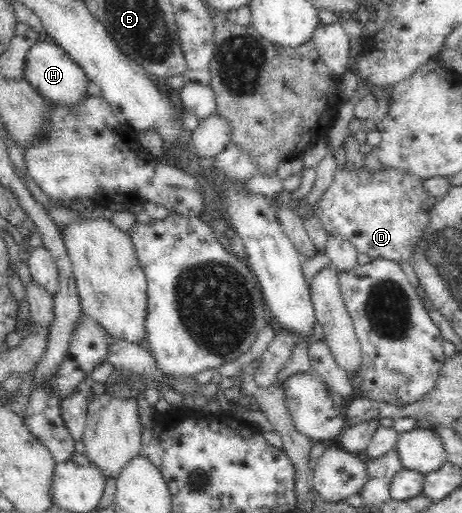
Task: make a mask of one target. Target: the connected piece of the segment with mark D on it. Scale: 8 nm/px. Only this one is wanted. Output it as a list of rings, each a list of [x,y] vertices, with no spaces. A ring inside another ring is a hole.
[[[346,165],[337,167],[333,175],[333,183],[329,185],[326,195],[315,205],[313,213],[323,224],[327,235],[335,234],[349,240],[358,253],[367,253],[375,258],[391,259],[397,263],[410,261],[415,245],[423,237],[430,222],[430,209],[438,199],[427,194],[423,187],[423,180],[398,169],[379,169],[373,173],[363,167],[359,173],[354,169],[347,169]]]

